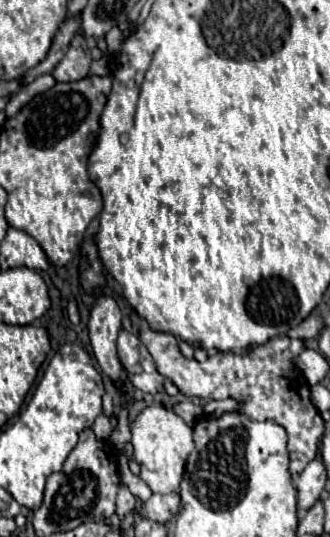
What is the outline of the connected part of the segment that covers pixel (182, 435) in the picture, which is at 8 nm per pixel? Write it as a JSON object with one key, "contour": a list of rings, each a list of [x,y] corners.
{"contour":[[[150,406],[138,414],[138,418],[130,424],[130,430],[132,430],[134,460],[142,468],[140,478],[150,486],[152,492],[158,494],[170,494],[178,490],[186,458],[194,450],[192,428],[180,416],[166,410],[164,406]]]}

